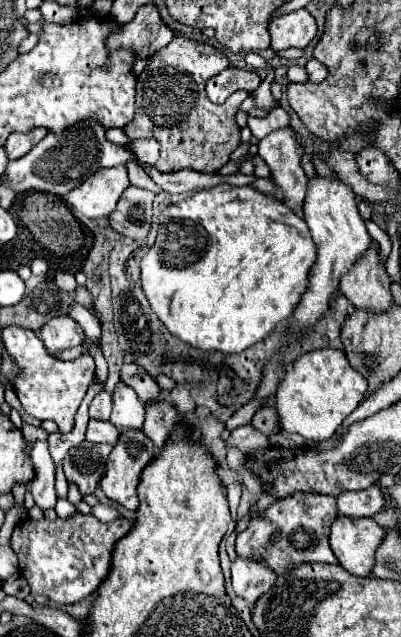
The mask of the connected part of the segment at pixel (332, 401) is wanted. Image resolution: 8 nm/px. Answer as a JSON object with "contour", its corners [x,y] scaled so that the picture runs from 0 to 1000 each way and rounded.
{"contour":[[[788,548],[743,560],[713,582],[708,598],[688,617],[688,645],[698,667],[718,680],[753,683],[768,695],[823,689],[853,667],[853,661],[908,630],[918,614],[913,595],[883,582],[843,548]]]}

